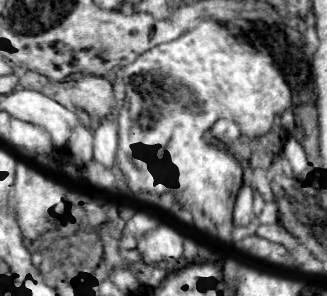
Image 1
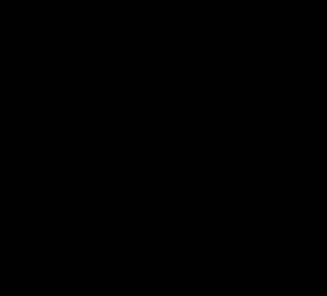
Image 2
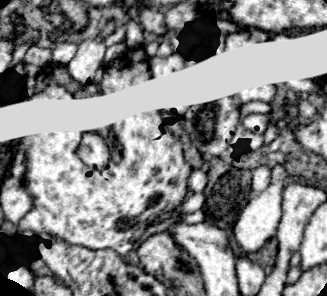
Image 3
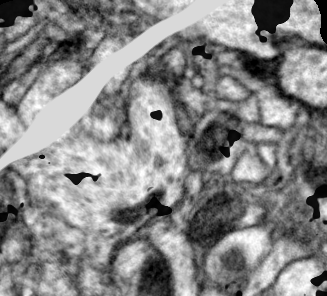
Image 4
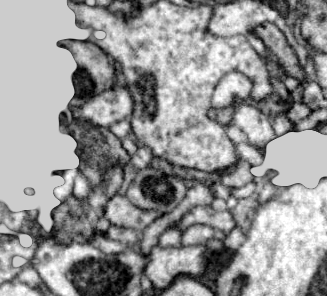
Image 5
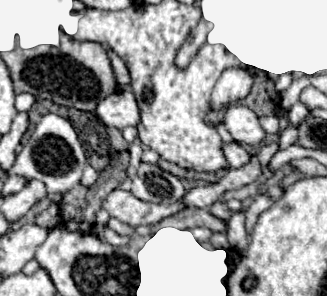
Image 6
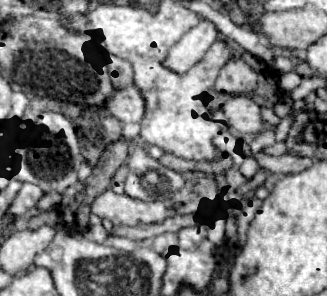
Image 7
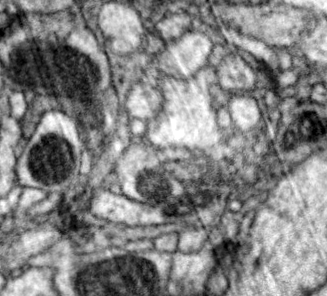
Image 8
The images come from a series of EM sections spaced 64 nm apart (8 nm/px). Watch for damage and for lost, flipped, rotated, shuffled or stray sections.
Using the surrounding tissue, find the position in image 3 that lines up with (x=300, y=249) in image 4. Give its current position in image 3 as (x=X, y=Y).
(x=315, y=196)

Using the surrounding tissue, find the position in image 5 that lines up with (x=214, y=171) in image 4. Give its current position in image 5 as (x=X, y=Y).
(x=134, y=182)

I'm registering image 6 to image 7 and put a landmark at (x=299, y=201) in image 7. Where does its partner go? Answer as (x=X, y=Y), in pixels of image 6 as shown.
(x=305, y=205)

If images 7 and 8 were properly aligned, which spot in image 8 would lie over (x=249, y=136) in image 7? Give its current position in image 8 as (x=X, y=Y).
(x=252, y=138)

